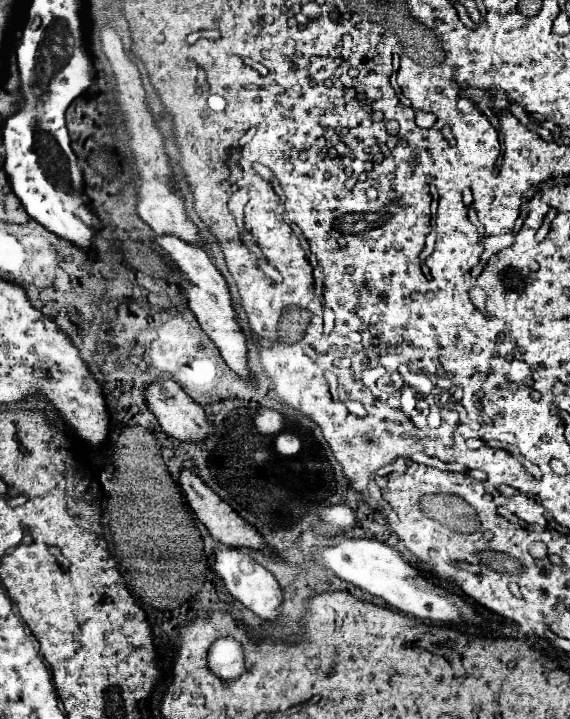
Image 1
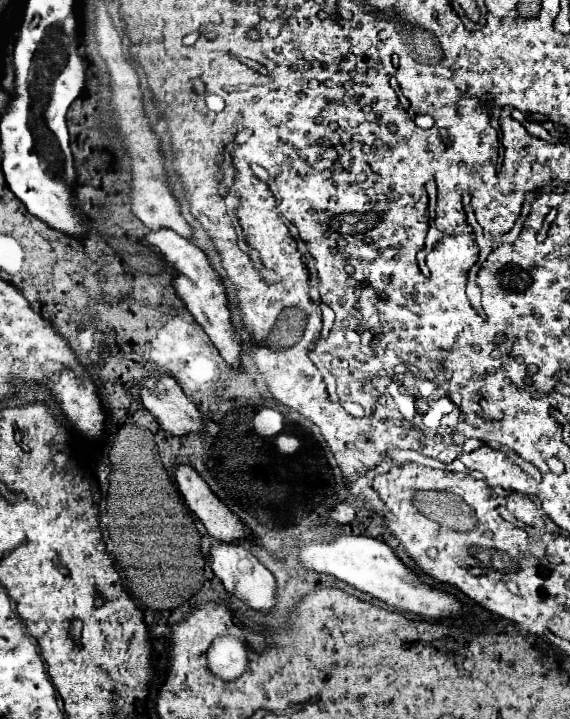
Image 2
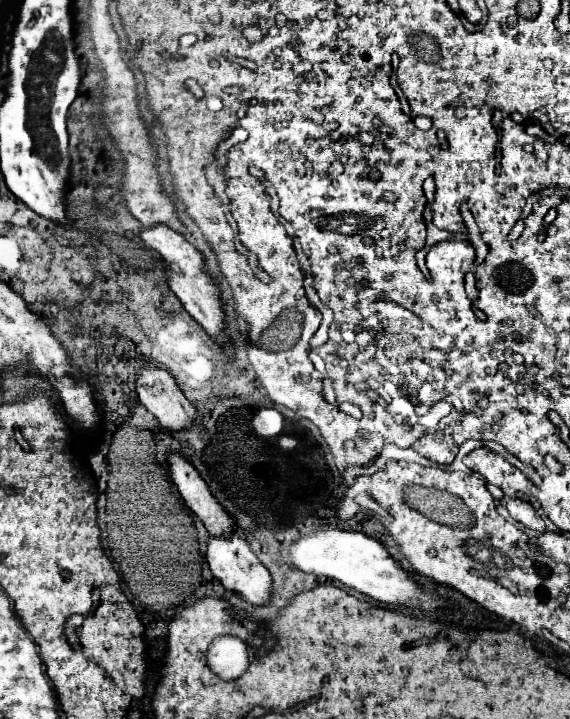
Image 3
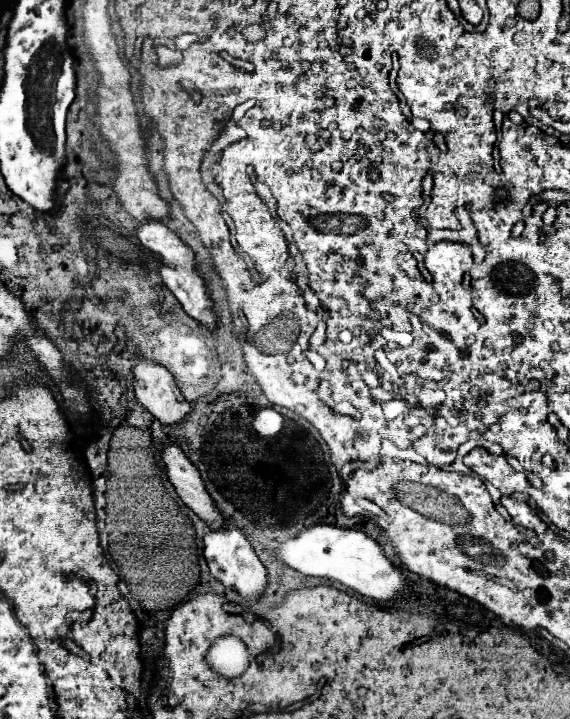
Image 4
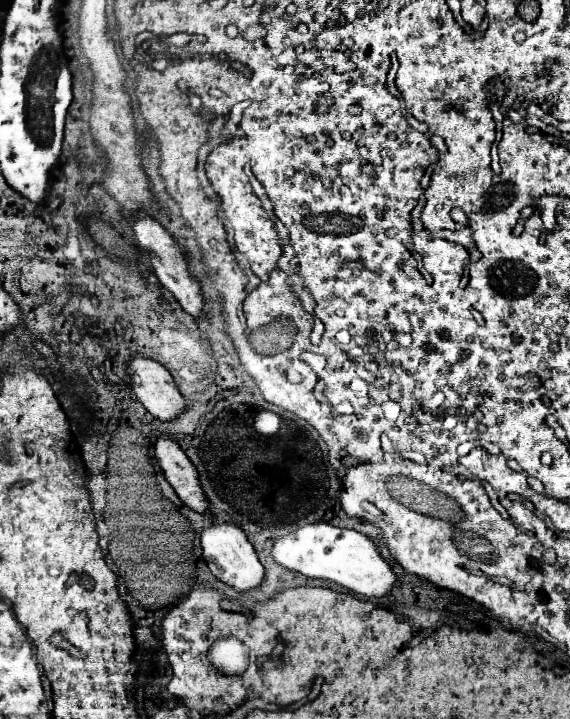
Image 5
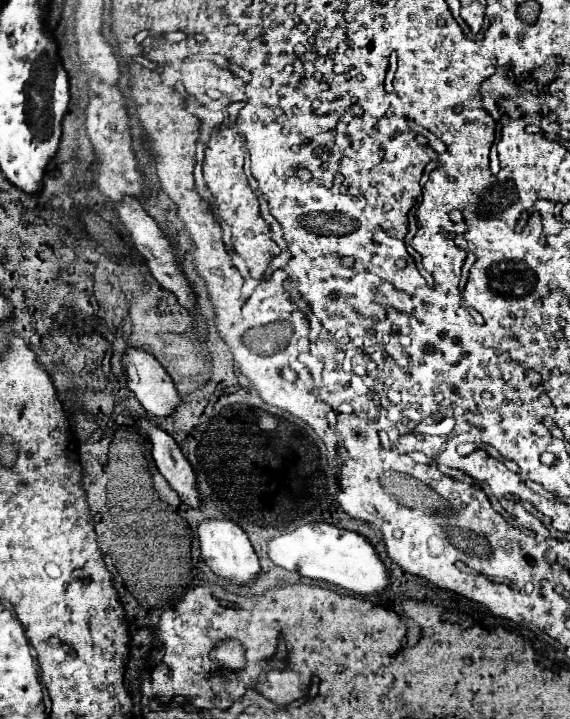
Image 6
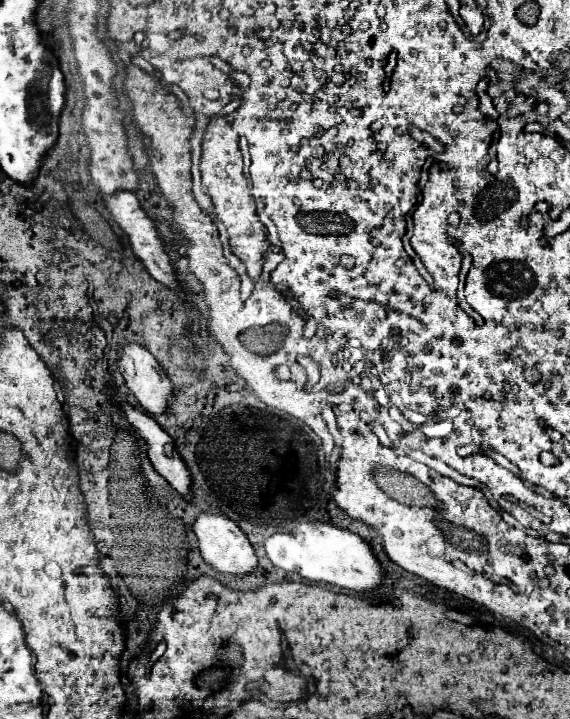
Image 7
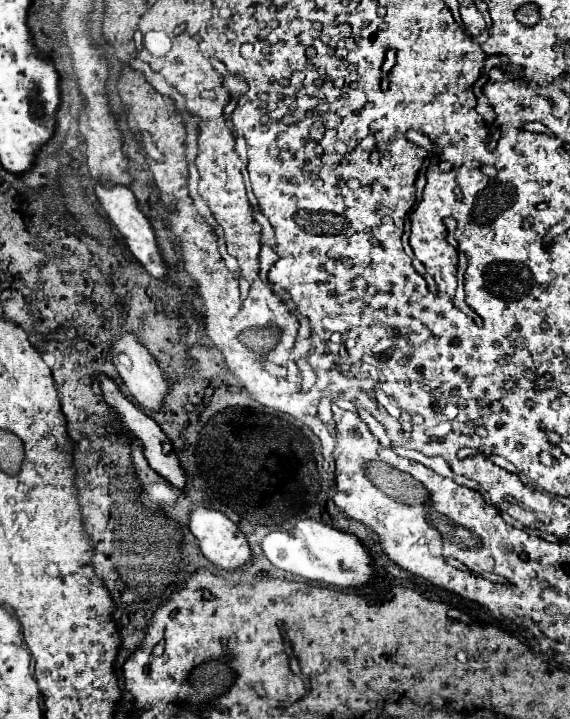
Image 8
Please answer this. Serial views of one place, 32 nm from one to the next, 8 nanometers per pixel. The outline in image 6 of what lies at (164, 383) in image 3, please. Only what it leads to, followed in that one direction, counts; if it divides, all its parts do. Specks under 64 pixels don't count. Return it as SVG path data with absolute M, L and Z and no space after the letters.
M128 348L122 358L122 372L126 376L128 388L134 392L148 414L172 414L174 406L180 402L178 390L174 388L168 372L152 354L140 348Z

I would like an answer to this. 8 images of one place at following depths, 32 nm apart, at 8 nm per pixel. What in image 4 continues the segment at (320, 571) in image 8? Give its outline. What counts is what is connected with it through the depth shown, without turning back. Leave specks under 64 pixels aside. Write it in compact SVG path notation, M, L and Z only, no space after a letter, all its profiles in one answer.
M314 524L300 530L296 536L290 536L276 548L276 558L292 570L298 570L306 576L328 578L344 584L346 588L376 600L392 600L398 594L404 594L406 580L394 570L392 562L384 558L382 548L364 532L336 528L330 524Z

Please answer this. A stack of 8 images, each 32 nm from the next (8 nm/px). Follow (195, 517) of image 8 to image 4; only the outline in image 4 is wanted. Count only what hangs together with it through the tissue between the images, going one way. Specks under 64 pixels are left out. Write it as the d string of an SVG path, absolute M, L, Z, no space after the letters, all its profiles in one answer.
M222 526L218 530L208 528L208 532L204 534L204 558L214 578L218 578L224 586L238 590L240 596L248 600L256 600L266 588L266 568L258 560L242 530L236 526Z

